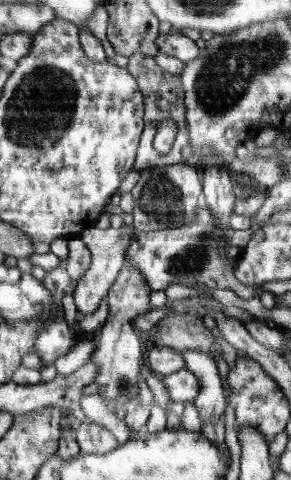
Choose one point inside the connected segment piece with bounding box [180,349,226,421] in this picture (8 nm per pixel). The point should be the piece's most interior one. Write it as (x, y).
(210, 402)

